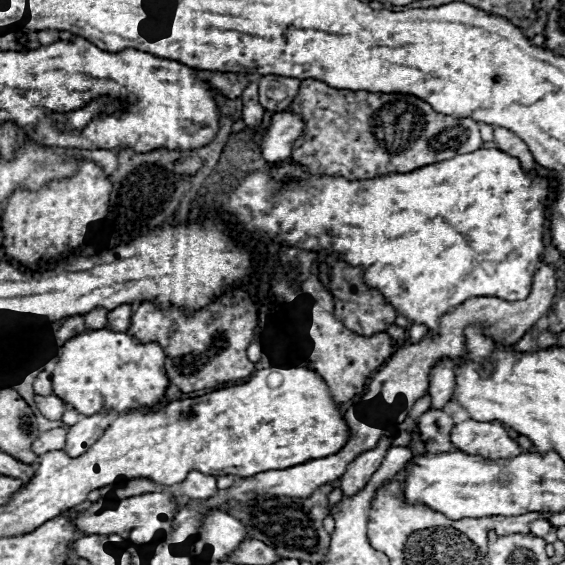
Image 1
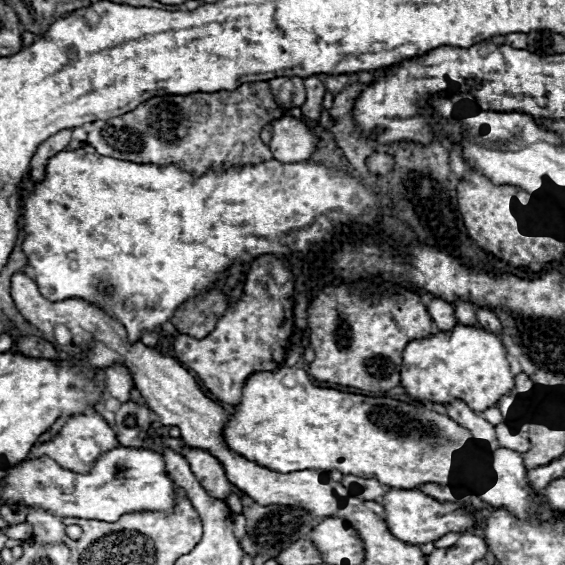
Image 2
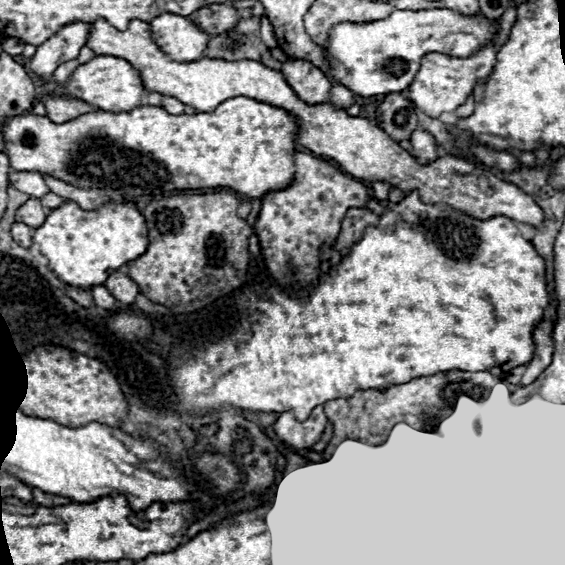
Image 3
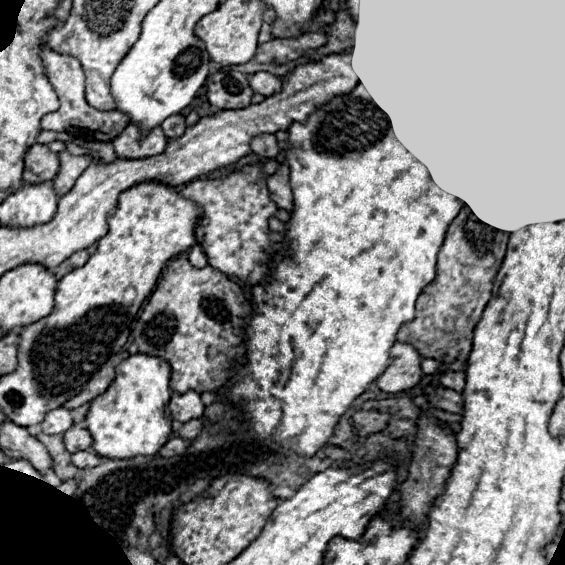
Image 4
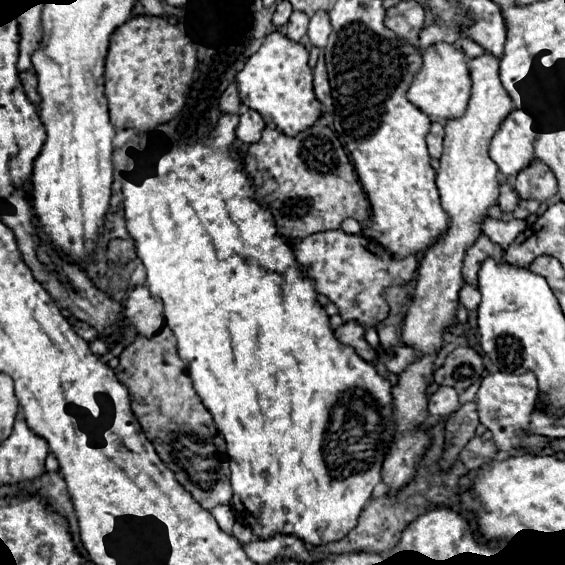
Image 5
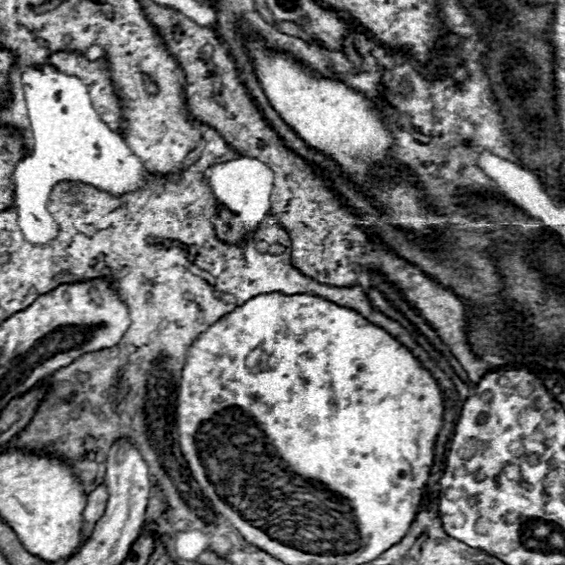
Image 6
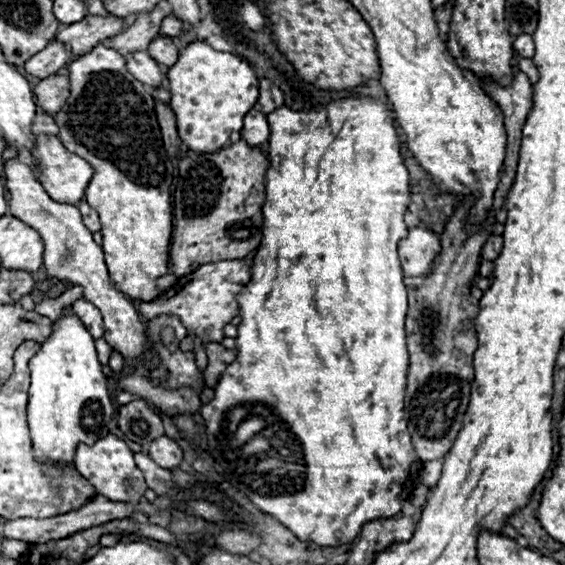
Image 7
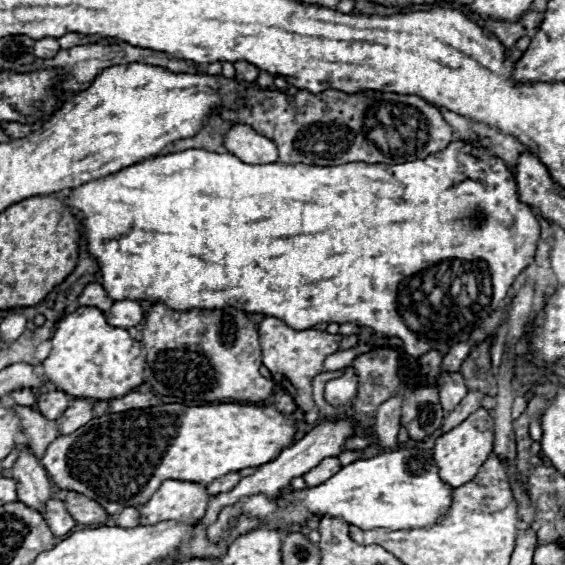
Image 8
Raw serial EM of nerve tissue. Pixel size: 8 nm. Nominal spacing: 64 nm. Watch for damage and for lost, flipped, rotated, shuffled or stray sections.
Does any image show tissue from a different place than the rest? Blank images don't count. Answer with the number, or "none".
6

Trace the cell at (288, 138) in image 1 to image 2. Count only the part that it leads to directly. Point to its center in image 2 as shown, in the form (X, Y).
(292, 141)

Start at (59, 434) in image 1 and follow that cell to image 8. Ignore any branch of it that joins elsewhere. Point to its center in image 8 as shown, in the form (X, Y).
(79, 412)

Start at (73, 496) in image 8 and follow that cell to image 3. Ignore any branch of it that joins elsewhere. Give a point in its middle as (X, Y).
(59, 109)

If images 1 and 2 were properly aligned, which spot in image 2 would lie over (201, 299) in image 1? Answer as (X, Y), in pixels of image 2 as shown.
(363, 299)

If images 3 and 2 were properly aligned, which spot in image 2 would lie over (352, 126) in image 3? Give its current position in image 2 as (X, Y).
(180, 420)

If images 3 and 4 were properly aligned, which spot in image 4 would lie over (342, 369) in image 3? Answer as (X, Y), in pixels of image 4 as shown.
(385, 299)

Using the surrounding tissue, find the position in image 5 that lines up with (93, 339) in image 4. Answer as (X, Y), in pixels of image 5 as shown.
(357, 105)

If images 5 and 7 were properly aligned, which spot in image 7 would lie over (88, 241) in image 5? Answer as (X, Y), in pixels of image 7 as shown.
(448, 169)

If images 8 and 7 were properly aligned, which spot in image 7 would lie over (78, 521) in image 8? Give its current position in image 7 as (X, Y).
(39, 83)

